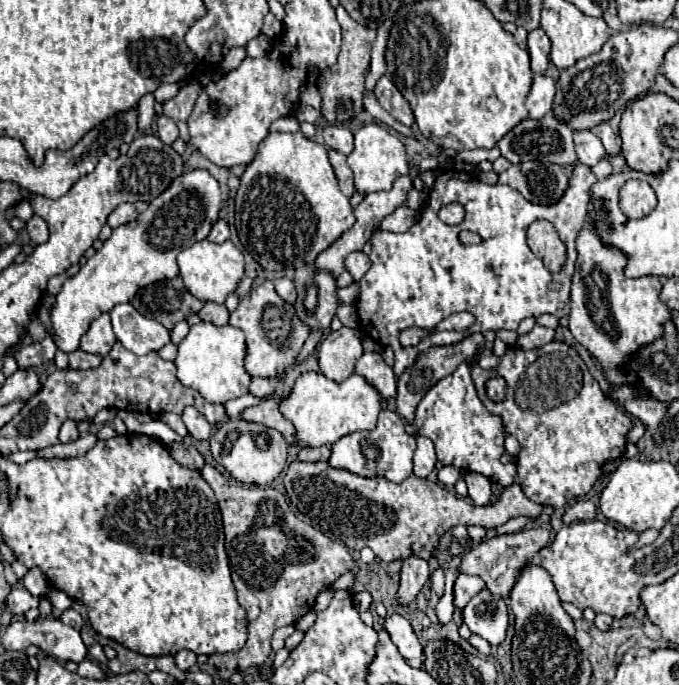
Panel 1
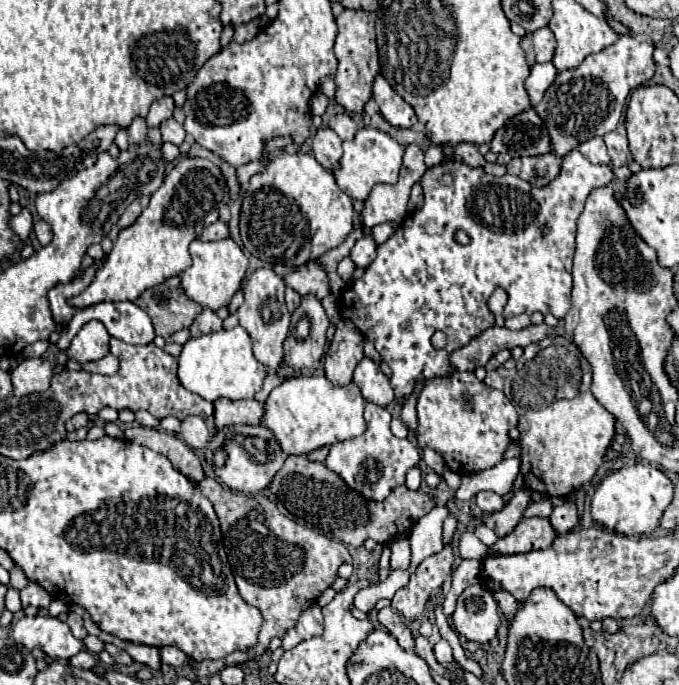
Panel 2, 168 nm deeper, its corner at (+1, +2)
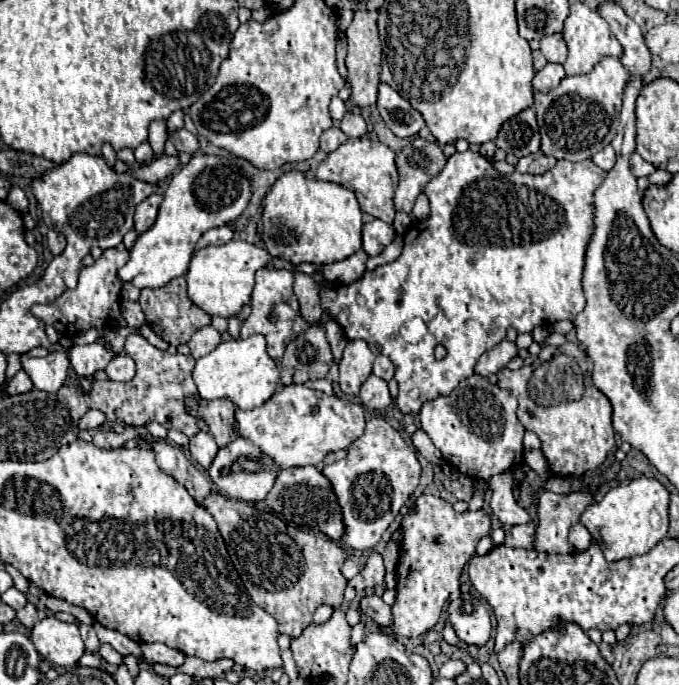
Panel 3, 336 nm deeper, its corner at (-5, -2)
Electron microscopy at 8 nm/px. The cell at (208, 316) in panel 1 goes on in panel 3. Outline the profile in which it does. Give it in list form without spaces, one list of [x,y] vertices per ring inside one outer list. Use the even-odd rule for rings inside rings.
[[[205,325],[203,329],[197,329],[193,333],[193,337],[189,339],[189,349],[191,349],[191,355],[195,359],[211,353],[217,345],[221,343],[221,333],[213,327],[213,325]]]

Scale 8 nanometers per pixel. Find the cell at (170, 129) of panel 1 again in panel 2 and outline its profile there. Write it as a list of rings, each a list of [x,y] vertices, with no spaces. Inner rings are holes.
[[[167,119],[161,123],[161,135],[163,135],[163,141],[169,141],[173,145],[181,145],[185,141],[185,129],[181,123],[177,123],[175,119]]]

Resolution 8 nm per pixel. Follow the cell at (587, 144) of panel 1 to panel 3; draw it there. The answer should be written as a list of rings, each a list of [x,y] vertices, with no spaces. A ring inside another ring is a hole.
[[[605,145],[599,153],[595,153],[595,155],[591,157],[591,161],[593,161],[597,167],[601,167],[603,171],[611,171],[613,165],[615,165],[615,151],[613,151],[613,147],[611,147],[611,145]]]

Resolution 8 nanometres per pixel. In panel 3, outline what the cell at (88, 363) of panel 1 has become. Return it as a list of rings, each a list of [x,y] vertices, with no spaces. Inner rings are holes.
[[[115,355],[105,367],[105,373],[111,381],[131,381],[135,375],[135,363],[127,355]]]

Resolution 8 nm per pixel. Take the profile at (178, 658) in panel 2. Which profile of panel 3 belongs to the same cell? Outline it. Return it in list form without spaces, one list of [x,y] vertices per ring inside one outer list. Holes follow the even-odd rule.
[[[141,643],[141,649],[147,663],[163,663],[163,665],[179,667],[185,661],[185,655],[179,653],[179,649],[171,649],[163,643]]]

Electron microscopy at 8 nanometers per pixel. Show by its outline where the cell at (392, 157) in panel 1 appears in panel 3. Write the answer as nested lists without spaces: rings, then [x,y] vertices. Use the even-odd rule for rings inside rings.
[[[369,137],[349,139],[337,151],[327,155],[327,159],[319,165],[315,177],[321,181],[341,183],[343,187],[351,189],[355,193],[363,213],[369,213],[369,215],[393,225],[395,209],[393,209],[391,199],[393,199],[393,193],[395,193],[397,181],[399,181],[395,157],[397,157],[397,153],[377,139],[369,139]]]

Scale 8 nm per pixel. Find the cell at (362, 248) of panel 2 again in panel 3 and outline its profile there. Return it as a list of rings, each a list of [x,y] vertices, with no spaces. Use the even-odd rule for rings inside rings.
[[[375,219],[371,223],[363,225],[363,251],[369,257],[379,255],[391,241],[393,241],[395,231],[391,229],[391,225]]]

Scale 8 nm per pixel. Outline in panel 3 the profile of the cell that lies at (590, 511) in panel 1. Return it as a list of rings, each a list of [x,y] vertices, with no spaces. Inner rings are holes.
[[[575,523],[569,529],[569,541],[571,541],[571,545],[575,545],[575,549],[583,551],[583,549],[587,549],[591,545],[591,533],[583,523]]]

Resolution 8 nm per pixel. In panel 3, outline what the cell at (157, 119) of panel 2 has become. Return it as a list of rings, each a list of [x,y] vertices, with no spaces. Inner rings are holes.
[[[165,119],[153,121],[149,125],[149,143],[151,143],[155,155],[161,155],[163,153],[165,141],[167,141],[167,121]]]

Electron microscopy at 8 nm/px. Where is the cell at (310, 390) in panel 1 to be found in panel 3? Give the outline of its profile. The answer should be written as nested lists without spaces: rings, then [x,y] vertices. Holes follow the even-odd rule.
[[[287,385],[259,407],[251,411],[239,409],[235,419],[239,425],[237,433],[251,439],[279,465],[279,469],[321,465],[327,453],[347,449],[349,443],[365,433],[365,409],[361,403],[325,395],[305,385]]]

